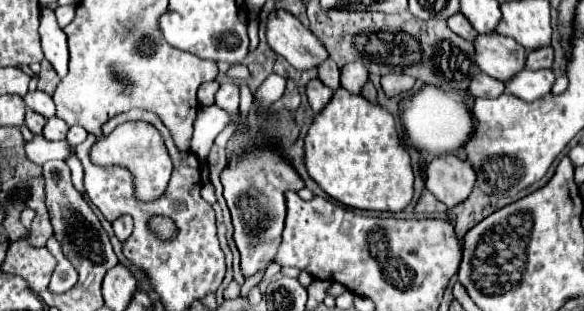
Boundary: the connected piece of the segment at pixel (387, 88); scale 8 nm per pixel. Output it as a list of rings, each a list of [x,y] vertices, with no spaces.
[[[384,75],[382,77],[382,89],[386,93],[386,97],[396,97],[400,93],[406,93],[414,87],[416,79],[408,77],[408,75]]]

